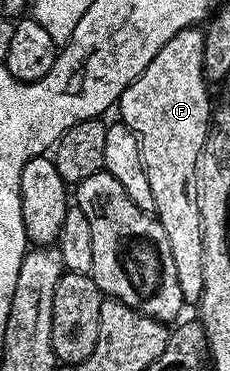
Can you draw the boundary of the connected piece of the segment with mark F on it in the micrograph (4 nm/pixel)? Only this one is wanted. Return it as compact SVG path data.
M198 25L180 29L180 33L176 33L176 37L172 37L172 41L168 41L168 45L164 45L164 49L156 53L156 57L152 57L148 69L144 69L144 73L140 73L140 77L136 77L136 81L132 81L128 89L124 89L116 104L116 111L122 114L119 115L121 122L138 135L144 173L148 173L148 185L152 189L153 214L160 221L160 225L164 225L164 233L168 233L168 245L172 245L172 261L176 264L176 281L180 281L180 297L186 305L201 304L204 293L204 245L200 209L194 188L194 162L204 145L206 134L210 131L212 118L210 91L206 88L208 80L202 71L205 36L205 30Z

